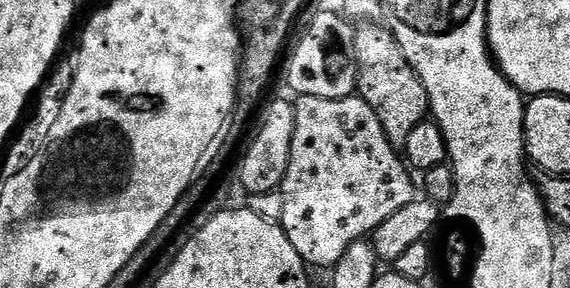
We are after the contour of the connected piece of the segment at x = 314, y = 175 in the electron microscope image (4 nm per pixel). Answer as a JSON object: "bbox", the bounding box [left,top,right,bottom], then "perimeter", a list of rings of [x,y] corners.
{"bbox":[278,95,418,269],"perimeter":[[[302,95],[295,100],[294,106],[296,125],[290,147],[290,165],[278,189],[285,197],[282,226],[305,264],[313,268],[331,269],[346,253],[346,249],[350,249],[350,245],[371,236],[382,221],[394,217],[398,209],[406,209],[406,205],[417,198],[418,187],[412,184],[405,160],[388,140],[382,121],[378,121],[376,111],[365,99],[327,99]]]}

